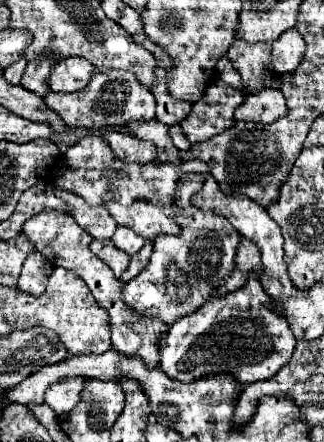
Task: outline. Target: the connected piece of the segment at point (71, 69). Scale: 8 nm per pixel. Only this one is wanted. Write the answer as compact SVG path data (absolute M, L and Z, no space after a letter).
M65 58L53 68L49 88L53 92L77 92L85 88L85 82L89 82L93 72L95 66L85 62L85 58Z

